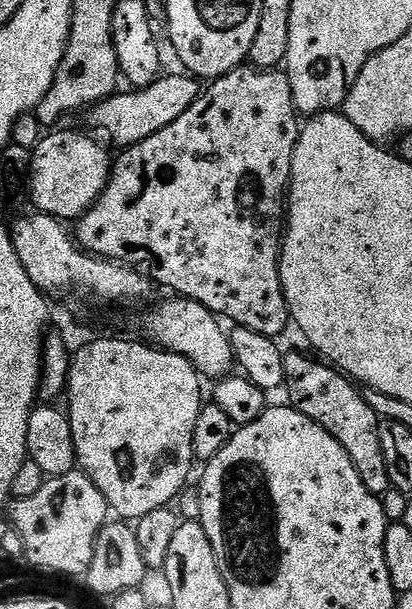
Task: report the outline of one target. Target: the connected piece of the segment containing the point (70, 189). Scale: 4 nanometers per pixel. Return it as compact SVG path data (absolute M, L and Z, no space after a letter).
M53 130L50 134L42 135L39 143L35 145L35 147L31 150L31 155L29 157L29 190L28 195L33 196L33 204L34 209L37 212L46 212L49 216L55 217L57 220L62 222L76 222L80 220L81 215L88 210L88 208L95 203L97 199L101 197L101 192L105 188L106 182L109 180L109 173L111 171L111 155L109 156L109 152L104 148L103 145L100 144L99 141L96 140L93 136L88 136L85 132L57 132L61 130Z

